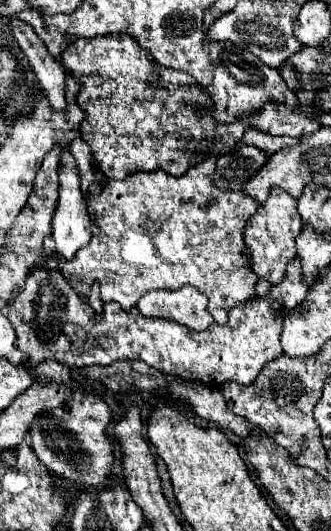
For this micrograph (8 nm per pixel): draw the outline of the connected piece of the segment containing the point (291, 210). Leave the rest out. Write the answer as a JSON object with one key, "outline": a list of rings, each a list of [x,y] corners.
{"outline":[[[273,188],[267,202],[259,206],[245,228],[245,254],[249,256],[249,264],[259,278],[267,280],[269,284],[277,284],[285,278],[287,262],[295,258],[295,238],[301,234],[301,226],[303,222],[297,214],[297,200],[291,198],[285,190]]]}

